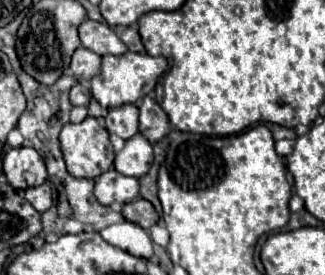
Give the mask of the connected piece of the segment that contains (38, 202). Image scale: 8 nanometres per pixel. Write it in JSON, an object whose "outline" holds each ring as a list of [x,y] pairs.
{"outline":[[[44,182],[42,186],[34,186],[34,188],[26,188],[24,192],[20,192],[38,212],[44,212],[52,206],[52,192],[50,192],[50,184]]]}

